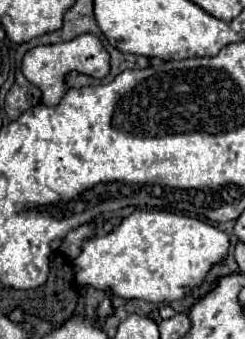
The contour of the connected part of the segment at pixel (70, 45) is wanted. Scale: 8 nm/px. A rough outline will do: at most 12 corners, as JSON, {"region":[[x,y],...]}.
{"region":[[96,35],[38,45],[24,77],[54,107],[72,71],[104,79],[110,55]]}

